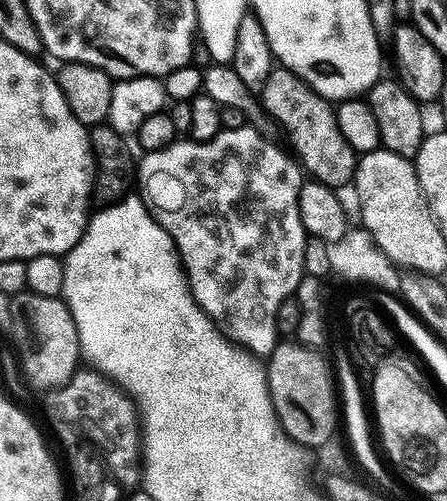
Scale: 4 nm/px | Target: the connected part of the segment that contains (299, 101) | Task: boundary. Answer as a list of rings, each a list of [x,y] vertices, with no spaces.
[[[275,65],[263,83],[261,102],[270,118],[283,133],[287,133],[295,149],[294,156],[314,182],[342,189],[346,183],[348,186],[354,180],[357,152],[349,145],[349,141],[345,141],[345,137],[341,137],[341,129],[337,129],[332,100],[318,95],[300,75],[294,75],[289,68]]]

